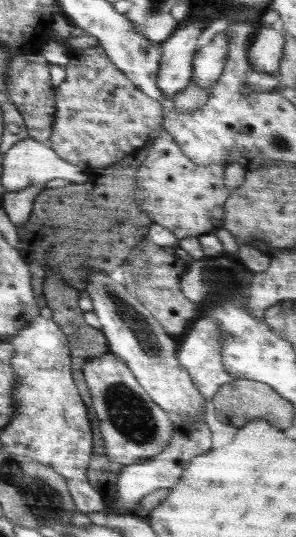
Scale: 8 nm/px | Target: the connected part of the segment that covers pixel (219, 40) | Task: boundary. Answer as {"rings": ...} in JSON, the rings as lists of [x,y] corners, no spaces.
{"rings":[[[227,30],[217,35],[193,57],[193,77],[199,88],[211,88],[219,80],[227,61]]]}

